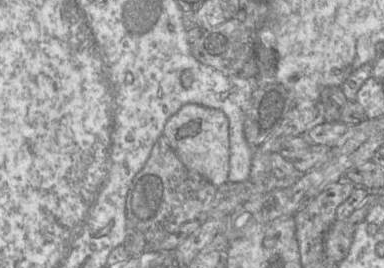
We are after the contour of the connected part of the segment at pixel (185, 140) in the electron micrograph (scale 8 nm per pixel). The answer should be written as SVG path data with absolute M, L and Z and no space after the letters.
M194 103L186 104L166 122L163 136L188 169L200 174L216 187L228 182L229 120L223 111Z

